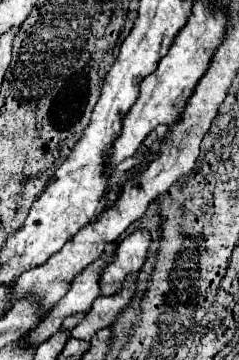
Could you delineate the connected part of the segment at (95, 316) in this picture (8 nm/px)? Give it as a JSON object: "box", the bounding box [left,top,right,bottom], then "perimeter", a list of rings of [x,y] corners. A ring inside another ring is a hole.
{"box":[72,272,138,342],"perimeter":[[[138,272],[124,282],[122,292],[118,292],[114,296],[96,298],[90,314],[72,330],[72,336],[88,342],[100,328],[112,326],[116,322],[118,314],[130,306],[130,302],[136,294],[136,280],[138,280]]]}

